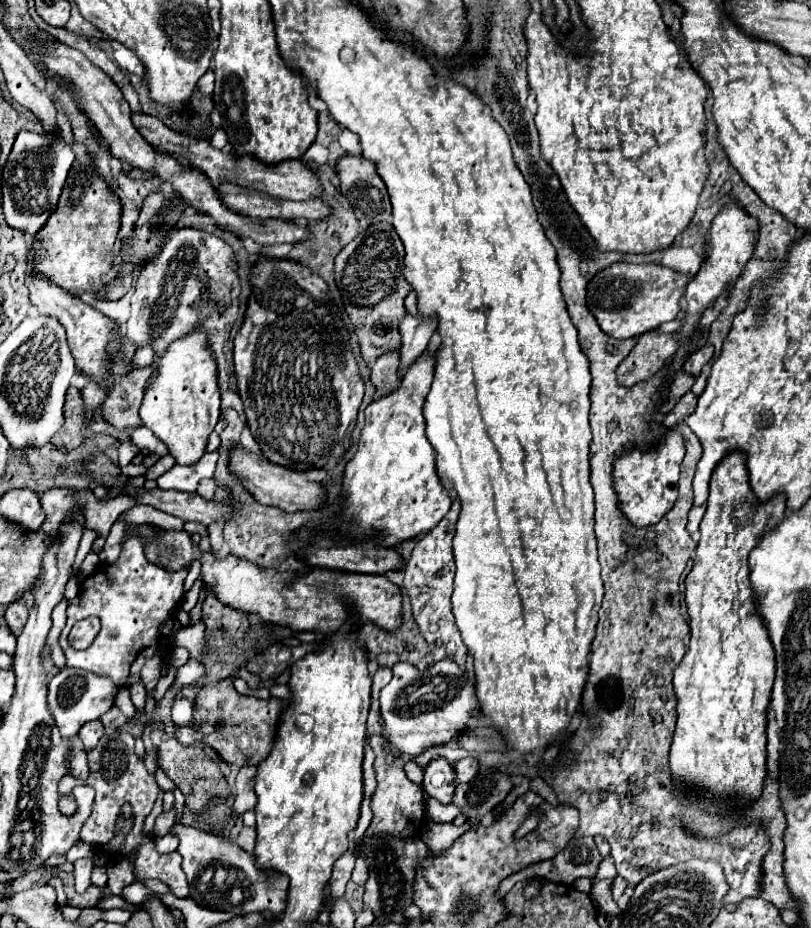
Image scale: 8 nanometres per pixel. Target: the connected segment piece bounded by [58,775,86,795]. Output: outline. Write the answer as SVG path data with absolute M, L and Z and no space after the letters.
M65 775L59 782L58 791L59 793L70 795L72 790L77 785L86 785L84 781L74 778L71 775Z

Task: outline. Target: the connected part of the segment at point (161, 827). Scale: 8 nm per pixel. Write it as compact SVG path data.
M176 809L162 811L162 813L156 817L154 835L156 835L156 837L160 837L160 835L166 835L166 833L168 833L168 829L174 825L174 819L176 819Z

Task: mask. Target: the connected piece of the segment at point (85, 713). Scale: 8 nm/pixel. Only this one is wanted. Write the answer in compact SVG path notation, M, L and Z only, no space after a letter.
M72 667L60 669L48 683L48 709L60 729L60 735L64 739L70 739L78 735L84 723L92 719L100 719L112 707L116 693L118 693L118 687L112 685L112 681L108 681L106 677L100 677L82 669L72 669Z

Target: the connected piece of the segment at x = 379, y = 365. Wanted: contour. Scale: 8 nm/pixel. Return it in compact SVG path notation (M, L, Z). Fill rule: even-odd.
M386 353L376 359L370 371L370 381L376 387L376 397L392 393L398 385L398 353Z

